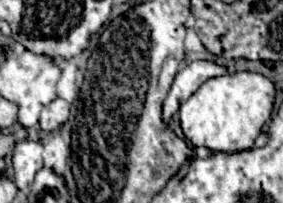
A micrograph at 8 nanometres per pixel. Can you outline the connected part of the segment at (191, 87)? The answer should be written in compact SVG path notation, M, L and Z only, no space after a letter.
M196 60L186 68L182 68L176 74L172 88L164 100L164 120L168 122L172 114L178 112L180 102L186 102L208 78L224 76L224 74L226 74L226 66L218 66L216 62L210 60Z

